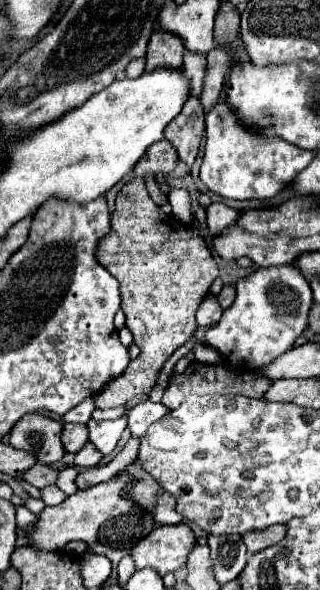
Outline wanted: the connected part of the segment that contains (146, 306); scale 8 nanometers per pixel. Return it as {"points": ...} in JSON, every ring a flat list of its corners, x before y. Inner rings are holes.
{"points":[[166,139,148,149,148,155,136,163,132,179,116,195,112,229,98,243,96,259,118,279,126,327,134,335,134,343,140,347,140,355,128,363,124,373,94,397,98,409,120,405,130,407,152,393,168,357,196,333,196,309,218,277,218,265,204,239,190,225,172,215,160,215,160,207,146,191,144,177,148,173,168,175,176,169,178,161,176,149]]}

